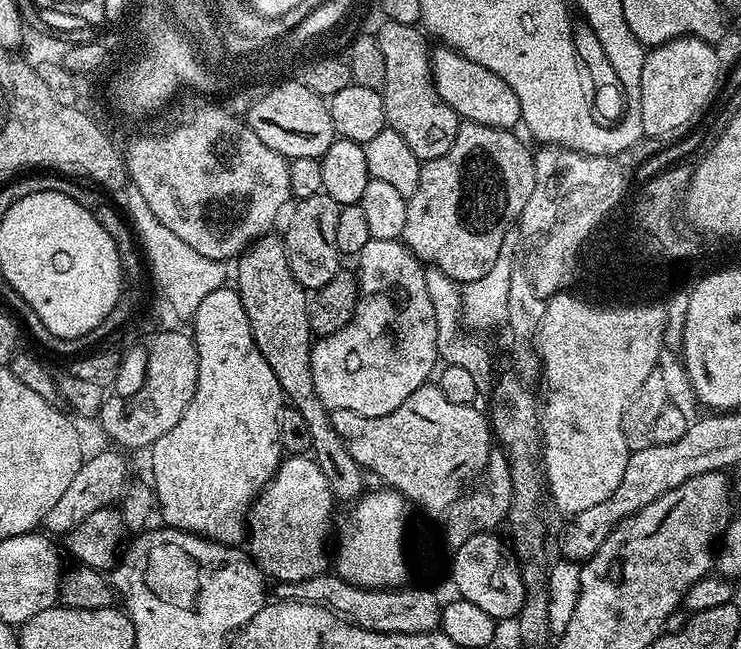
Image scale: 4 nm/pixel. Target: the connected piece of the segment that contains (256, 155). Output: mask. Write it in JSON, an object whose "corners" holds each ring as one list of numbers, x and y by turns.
{"corners":[[184,102,177,104,177,108,169,107,145,136,136,136,129,142,128,149,122,152,122,164,128,167,126,176,132,179,131,187,146,198,146,206,154,210,154,218,158,218,162,226,169,226,186,246,206,254,206,258,228,262,228,259,239,257,261,236,269,235,275,229,272,227,280,211,289,207,293,199,289,161,270,150,254,130,245,131,224,112,203,105,190,108]]}

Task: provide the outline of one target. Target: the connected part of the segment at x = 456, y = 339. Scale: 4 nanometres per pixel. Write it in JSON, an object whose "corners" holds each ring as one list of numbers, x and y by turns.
{"corners":[[427,267,424,271,426,278,426,288,429,291,430,300,434,305,436,314,436,325,438,326,438,346,437,355,444,364,461,366,469,371,470,378,474,379,476,386,473,407,480,412,487,413,491,409,494,397,494,368,492,356,488,352,485,344,478,338,470,334,462,334,463,295,457,281,449,278,444,271,434,267]]}

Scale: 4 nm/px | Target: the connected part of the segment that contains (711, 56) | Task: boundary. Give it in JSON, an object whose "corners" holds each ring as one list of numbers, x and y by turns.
{"corners":[[679,36,668,43,660,44,645,53,641,83,642,130,648,132,653,140,640,138,634,146,628,146,620,154,623,165,638,160,644,154,661,150,676,139,681,139,681,127,687,122,695,123,702,110,709,104,722,78,715,45,696,36]]}

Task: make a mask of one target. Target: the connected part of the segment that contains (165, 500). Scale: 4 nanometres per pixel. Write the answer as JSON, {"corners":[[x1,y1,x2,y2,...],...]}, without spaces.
{"corners":[[225,286,214,290,214,294,209,294,202,301,202,306,198,306,196,315,190,321,190,335,196,342,196,353,200,359,194,398,190,398,190,406,186,406,177,424,152,443,151,479,167,527,181,528,183,532,193,532,195,536,217,540,219,544,236,546,245,539,246,521,256,497,280,468,280,383,278,378,274,378,274,370,270,370,266,358,262,358,254,342,250,318,246,318,242,298,236,293,235,287]]}

